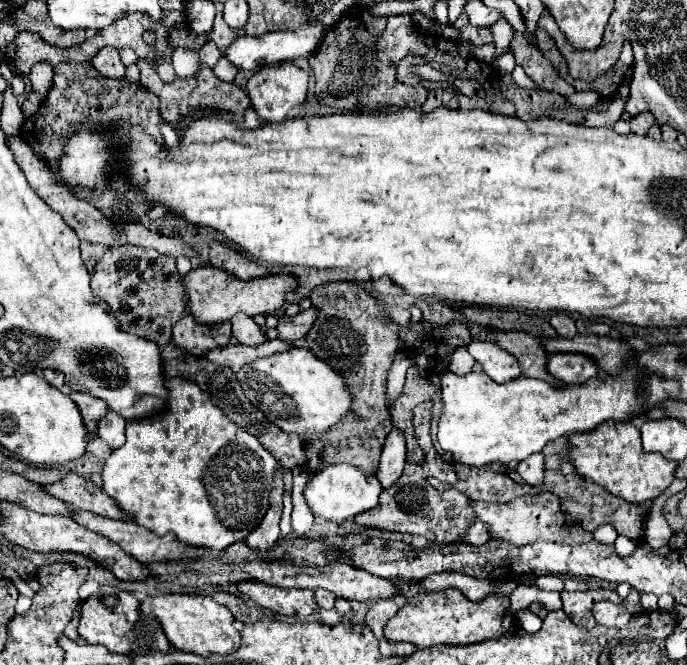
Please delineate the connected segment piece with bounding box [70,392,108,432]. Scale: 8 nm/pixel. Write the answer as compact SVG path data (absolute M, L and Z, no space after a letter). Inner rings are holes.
M72 392L70 398L76 402L80 414L82 414L82 422L86 426L88 432L96 432L98 428L98 420L108 412L108 406L104 400L88 396L88 394L80 394L80 392Z

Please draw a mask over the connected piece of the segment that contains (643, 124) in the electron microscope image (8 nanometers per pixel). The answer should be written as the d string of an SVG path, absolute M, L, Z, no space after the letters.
M646 110L646 112L642 112L642 114L638 114L638 116L634 116L634 118L630 120L630 128L632 128L634 134L646 134L648 128L650 128L654 122L656 122L654 114Z

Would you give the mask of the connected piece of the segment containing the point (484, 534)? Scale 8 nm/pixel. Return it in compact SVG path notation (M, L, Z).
M476 520L472 526L470 526L470 532L466 532L466 536L462 536L462 542L466 544L472 544L472 546L482 546L490 540L490 534L488 534L488 526L480 520Z

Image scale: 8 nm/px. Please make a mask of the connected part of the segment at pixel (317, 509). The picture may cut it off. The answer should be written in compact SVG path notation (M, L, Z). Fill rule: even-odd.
M334 464L334 466L326 466L322 472L312 476L312 480L304 490L304 496L314 516L342 522L346 518L354 518L356 514L374 508L378 504L380 492L382 492L382 486L376 476L364 474L358 468L350 468L350 464Z

